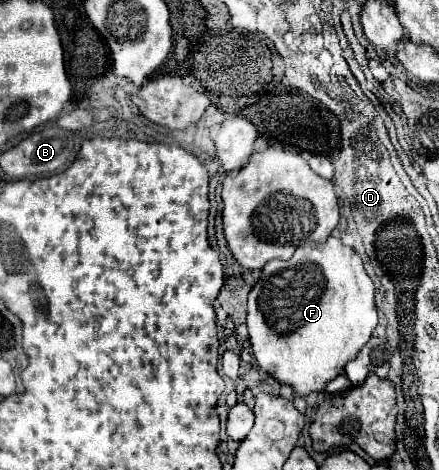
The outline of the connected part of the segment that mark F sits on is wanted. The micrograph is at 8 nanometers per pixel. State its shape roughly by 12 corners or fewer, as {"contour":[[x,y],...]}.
{"contour":[[337,237],[269,261],[247,301],[257,365],[299,397],[369,341],[377,311]]}

